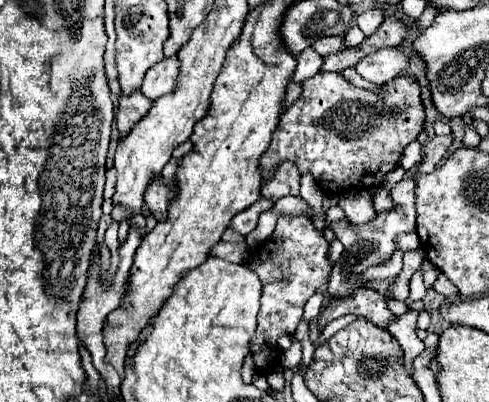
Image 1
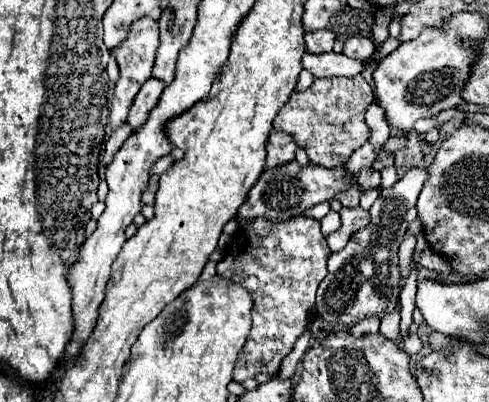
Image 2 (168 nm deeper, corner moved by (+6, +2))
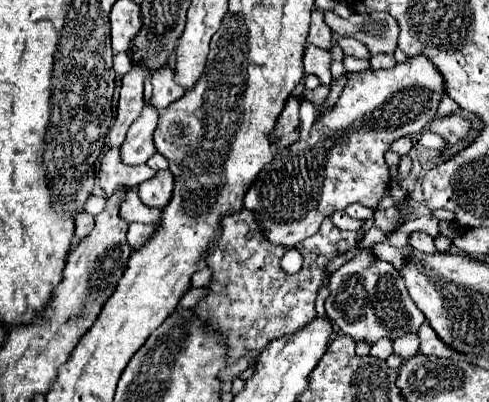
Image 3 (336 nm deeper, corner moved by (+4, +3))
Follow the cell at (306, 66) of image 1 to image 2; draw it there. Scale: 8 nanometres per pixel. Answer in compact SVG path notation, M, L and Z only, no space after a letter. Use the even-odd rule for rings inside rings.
M306 52L302 58L302 66L316 78L330 78L330 76L352 78L362 72L362 62L352 62L352 58L336 52L322 52L322 54Z

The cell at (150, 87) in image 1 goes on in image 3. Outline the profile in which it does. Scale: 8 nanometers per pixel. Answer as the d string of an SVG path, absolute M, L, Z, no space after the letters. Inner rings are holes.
M150 79L144 81L144 101L146 107L142 109L140 117L130 125L126 141L120 147L122 153L122 161L126 165L140 165L146 163L154 153L154 141L152 141L152 133L156 129L158 123L158 109L154 109L150 105L150 97L152 97L153 86L150 85Z

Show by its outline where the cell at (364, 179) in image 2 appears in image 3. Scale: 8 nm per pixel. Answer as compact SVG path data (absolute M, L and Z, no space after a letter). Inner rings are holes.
M418 55L418 57L408 57L408 61L396 63L392 69L378 69L378 71L368 69L368 71L362 71L362 73L352 73L350 81L346 83L344 91L340 93L340 99L338 99L336 107L330 109L328 113L324 113L322 117L318 117L318 119L314 121L314 127L312 127L312 131L310 131L310 141L296 141L294 145L290 145L290 147L286 147L286 149L282 149L282 151L276 151L274 159L258 173L256 181L252 183L252 187L248 189L248 193L246 193L246 197L244 197L244 207L254 213L254 219L258 221L262 233L264 233L274 245L284 245L284 247L294 247L294 245L298 245L302 239L314 235L314 233L318 231L322 219L324 219L324 217L330 217L332 211L336 211L336 209L346 209L346 207L352 205L352 203L360 203L360 205L364 205L364 207L374 207L374 205L384 197L384 193L386 193L386 189L388 189L388 181L390 181L388 165L386 165L386 161L384 161L386 149L390 147L392 141L396 141L396 139L400 139L400 137L404 137L404 135L414 135L414 133L424 131L424 127L428 125L428 121L432 121L432 119L436 117L436 109L438 109L440 99L442 99L444 95L446 95L446 83L442 81L442 73L438 73L438 69L434 69L434 63L428 61L428 57L422 57L422 55Z

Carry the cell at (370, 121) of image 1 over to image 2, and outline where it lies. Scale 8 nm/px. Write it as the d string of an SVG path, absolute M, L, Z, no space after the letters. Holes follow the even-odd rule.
M362 74L352 78L320 78L304 92L294 92L284 108L274 118L274 128L294 136L296 144L306 148L312 164L320 166L340 166L344 164L356 148L360 148L368 138L370 130L364 122L364 112L368 108L368 82Z

